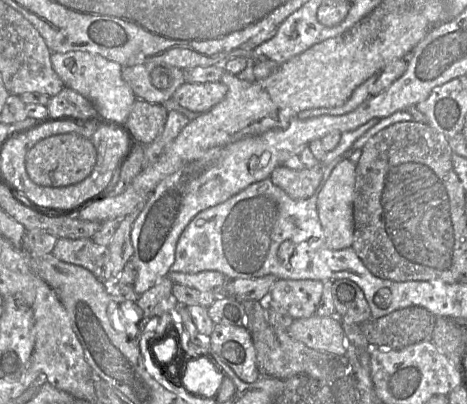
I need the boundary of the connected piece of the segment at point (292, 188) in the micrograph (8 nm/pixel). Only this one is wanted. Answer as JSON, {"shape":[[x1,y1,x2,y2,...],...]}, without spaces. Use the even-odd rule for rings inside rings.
{"shape":[[281,165,272,171,269,178,292,199,301,200,315,193,322,177,322,166,294,170]]}

